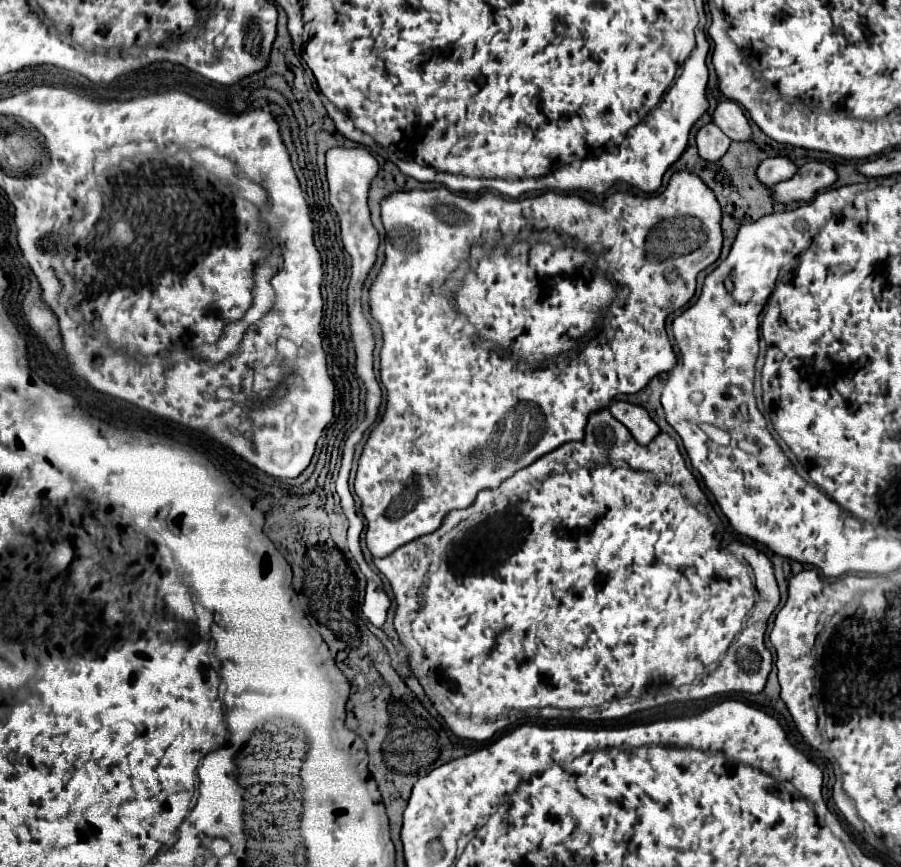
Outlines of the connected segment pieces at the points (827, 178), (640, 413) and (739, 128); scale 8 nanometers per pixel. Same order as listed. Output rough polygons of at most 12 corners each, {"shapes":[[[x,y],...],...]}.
{"shapes":[[[807,162],[795,176],[773,186],[779,204],[807,202],[829,188],[837,174]],[[611,402],[609,412],[639,444],[649,444],[659,426],[643,406]],[[731,100],[719,102],[713,122],[735,142],[749,142],[747,116]]]}

